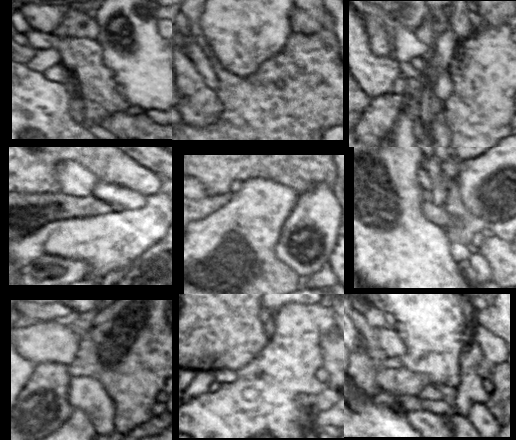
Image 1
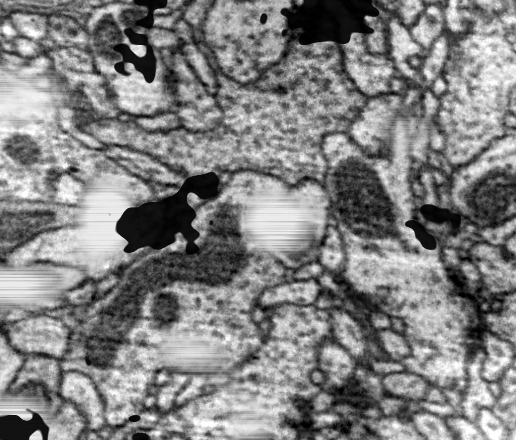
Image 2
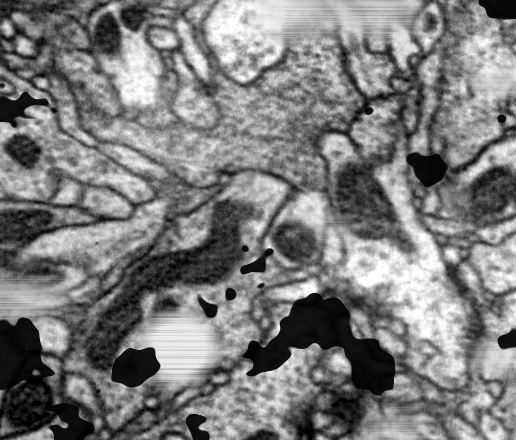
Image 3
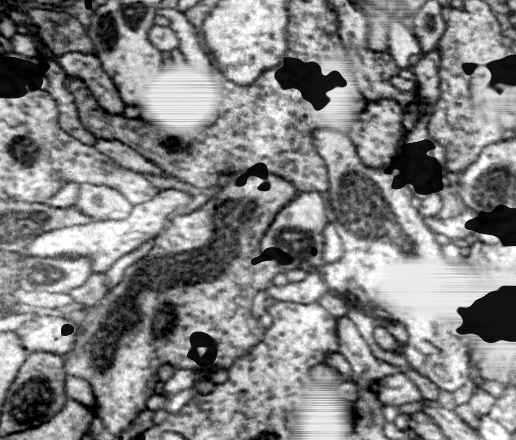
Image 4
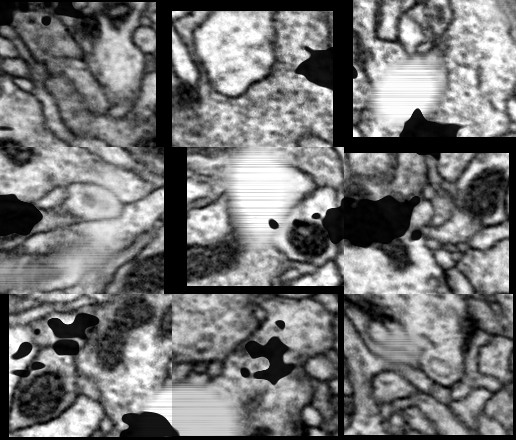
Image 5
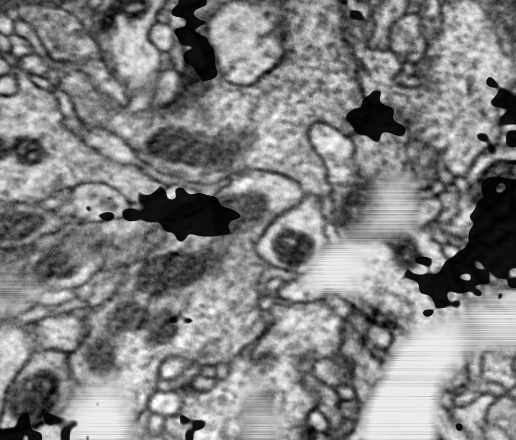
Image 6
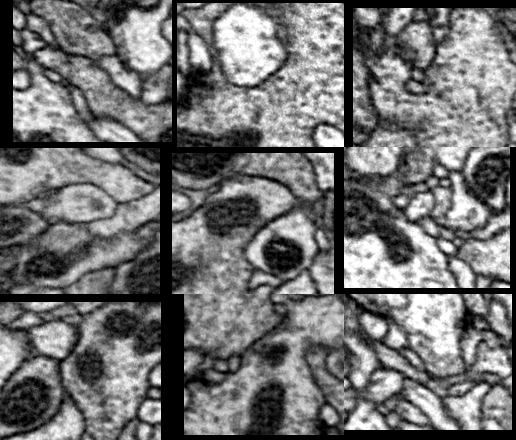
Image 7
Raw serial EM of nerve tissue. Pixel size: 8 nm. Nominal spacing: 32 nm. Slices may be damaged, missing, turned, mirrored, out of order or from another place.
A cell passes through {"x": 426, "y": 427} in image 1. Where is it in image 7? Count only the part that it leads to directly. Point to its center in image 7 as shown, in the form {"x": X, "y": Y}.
{"x": 408, "y": 413}

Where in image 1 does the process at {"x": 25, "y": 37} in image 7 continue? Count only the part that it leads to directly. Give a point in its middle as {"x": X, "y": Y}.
{"x": 83, "y": 57}

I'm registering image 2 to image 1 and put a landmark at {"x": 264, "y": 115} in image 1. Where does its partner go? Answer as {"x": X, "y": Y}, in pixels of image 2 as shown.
{"x": 265, "y": 122}

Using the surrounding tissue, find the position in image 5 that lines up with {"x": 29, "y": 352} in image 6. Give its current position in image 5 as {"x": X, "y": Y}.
{"x": 38, "y": 348}

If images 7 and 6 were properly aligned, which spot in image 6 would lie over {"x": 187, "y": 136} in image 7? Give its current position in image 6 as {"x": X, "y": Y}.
{"x": 182, "y": 134}

